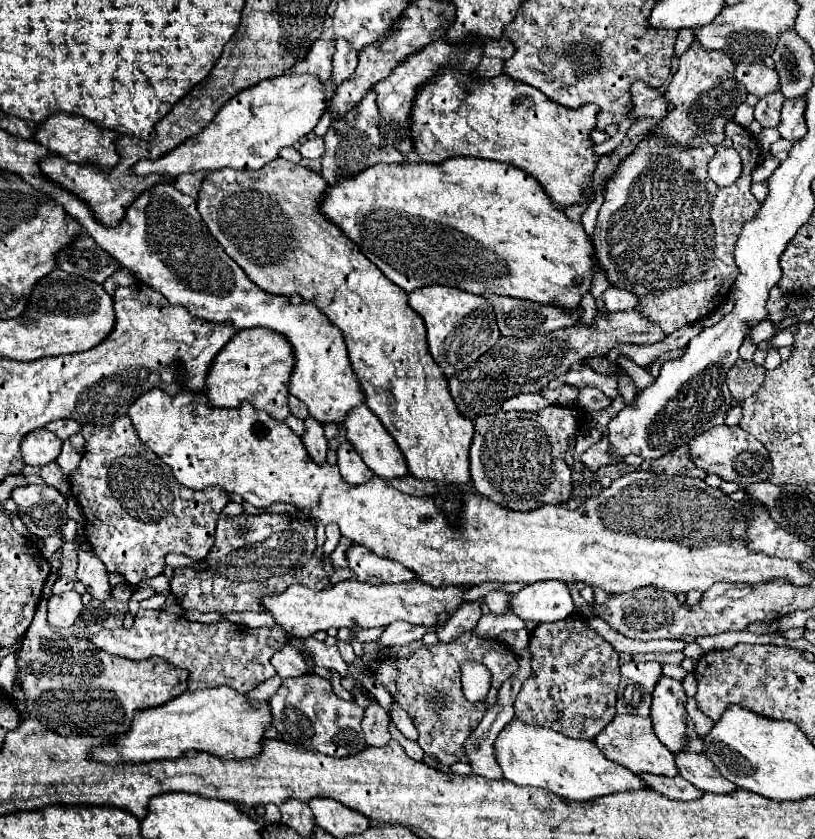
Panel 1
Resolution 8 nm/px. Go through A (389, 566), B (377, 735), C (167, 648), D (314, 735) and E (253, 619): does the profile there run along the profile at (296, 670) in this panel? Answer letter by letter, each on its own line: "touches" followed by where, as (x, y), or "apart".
A: apart
B: apart
C: touches (272, 655)
D: touches (295, 677)
E: apart

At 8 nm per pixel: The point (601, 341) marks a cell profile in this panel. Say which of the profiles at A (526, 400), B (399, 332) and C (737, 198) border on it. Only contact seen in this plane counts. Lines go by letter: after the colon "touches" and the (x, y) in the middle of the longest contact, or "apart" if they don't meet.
A: touches (519, 394)
B: touches (455, 404)
C: touches (652, 319)

